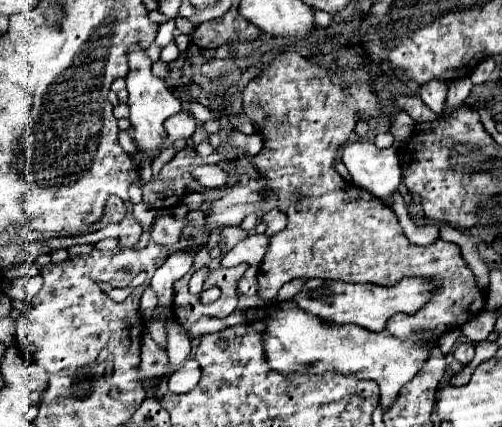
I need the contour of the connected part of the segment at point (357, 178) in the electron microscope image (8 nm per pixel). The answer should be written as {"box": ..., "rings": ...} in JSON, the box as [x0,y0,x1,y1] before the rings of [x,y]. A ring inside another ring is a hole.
{"box":[341,142,401,200],"rings":[[[351,142],[343,148],[341,162],[347,166],[353,184],[387,200],[401,182],[401,166],[395,148],[379,150],[373,142]]]}

